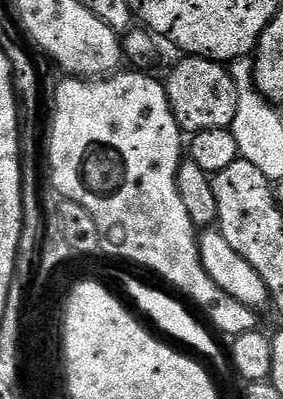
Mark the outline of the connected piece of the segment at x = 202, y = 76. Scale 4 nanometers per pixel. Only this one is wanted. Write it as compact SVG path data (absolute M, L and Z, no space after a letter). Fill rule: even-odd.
M189 55L181 58L183 61L170 73L170 78L165 78L164 84L166 94L170 100L170 106L174 112L176 123L181 127L183 134L193 135L200 131L212 131L213 129L229 129L236 119L236 103L238 92L236 83L232 79L229 68L223 62L209 61L206 57L191 57Z

